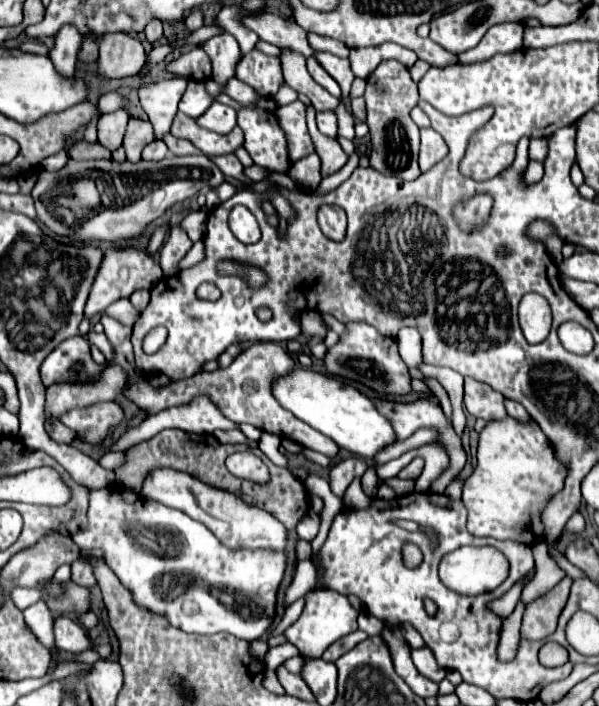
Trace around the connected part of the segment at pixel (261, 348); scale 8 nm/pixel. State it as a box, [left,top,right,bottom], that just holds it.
[125,342,337,458]

